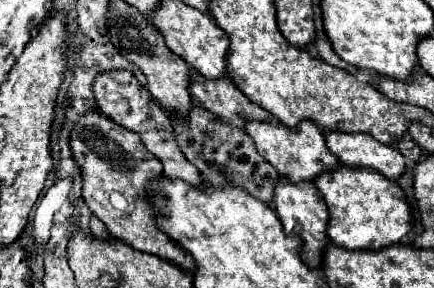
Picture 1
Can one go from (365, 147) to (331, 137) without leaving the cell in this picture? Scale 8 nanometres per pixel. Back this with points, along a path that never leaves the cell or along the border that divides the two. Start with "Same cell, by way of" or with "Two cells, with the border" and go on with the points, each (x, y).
Same cell, by way of (341, 145), (333, 145)

